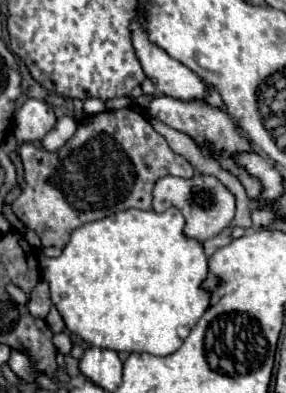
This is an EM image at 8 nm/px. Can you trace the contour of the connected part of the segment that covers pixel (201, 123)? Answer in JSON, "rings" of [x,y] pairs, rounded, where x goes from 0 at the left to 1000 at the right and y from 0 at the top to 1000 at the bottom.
{"rings":[[[542,244],[528,254],[528,270],[521,270],[521,295],[542,295],[556,300],[563,310],[577,310],[584,321],[668,346],[689,366],[710,366],[710,356],[724,356],[724,366],[738,366],[738,377],[752,377],[752,387],[766,387],[766,412],[780,427],[808,433],[808,443],[822,443],[843,468],[857,473],[864,483],[864,499],[892,509],[892,499],[906,499],[913,489],[913,468],[906,458],[864,448],[864,438],[850,438],[822,412],[815,412],[815,387],[843,387],[843,382],[871,382],[871,366],[836,346],[829,336],[829,316],[822,305],[787,285],[787,280],[759,280],[759,275],[738,275],[724,260],[703,260],[703,254],[668,254],[668,260],[633,260],[619,249],[591,249],[591,244]]]}

